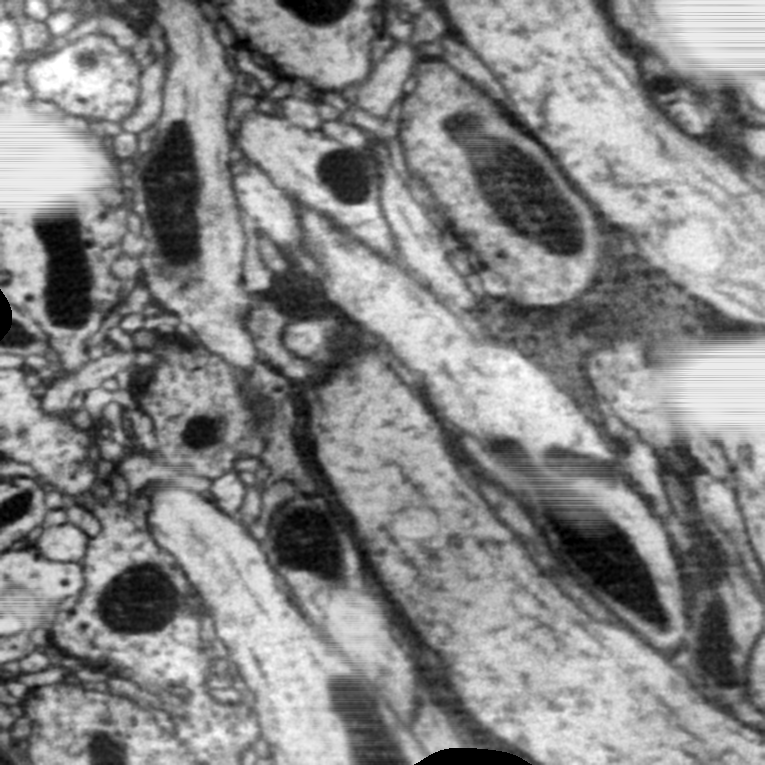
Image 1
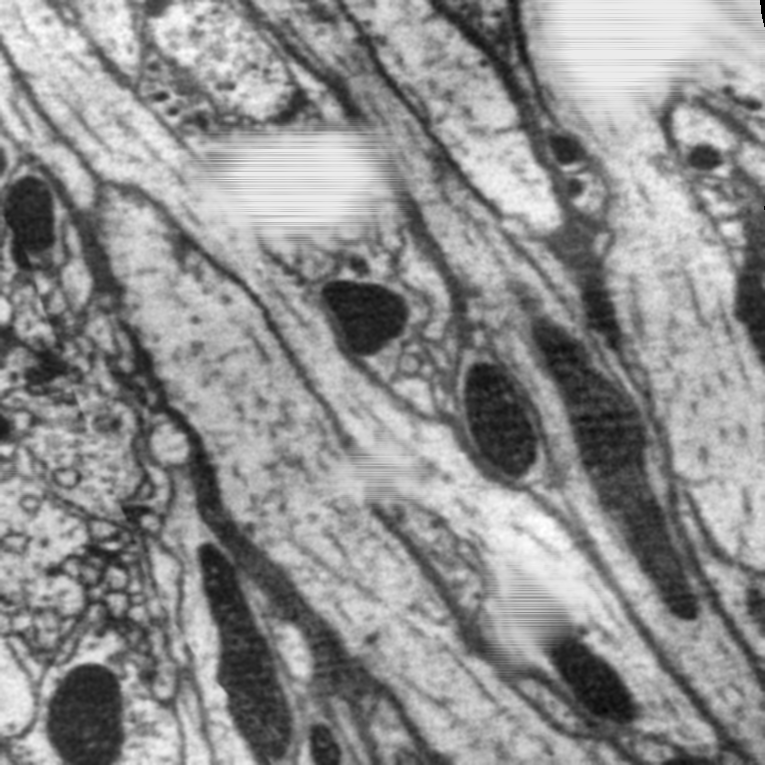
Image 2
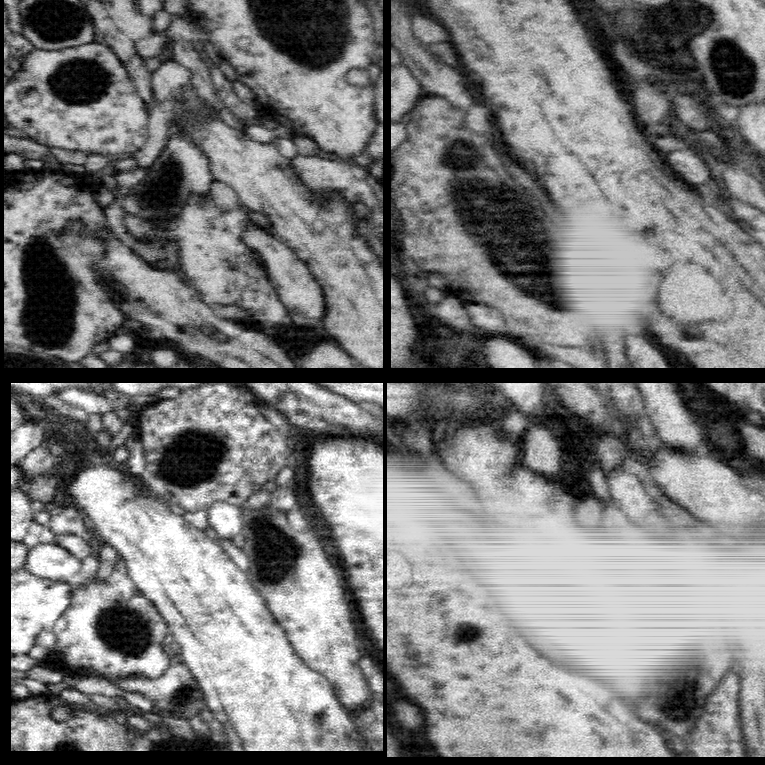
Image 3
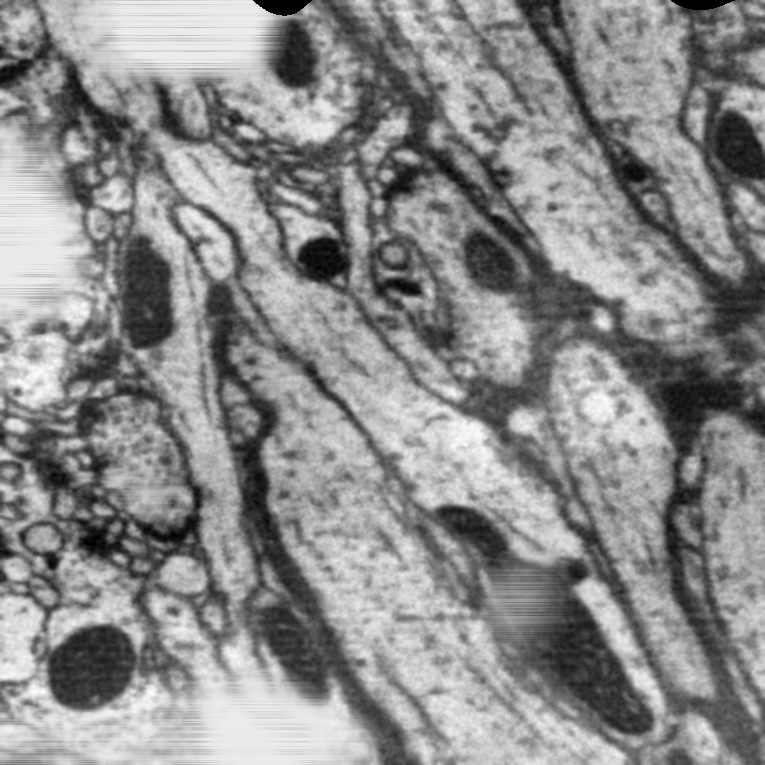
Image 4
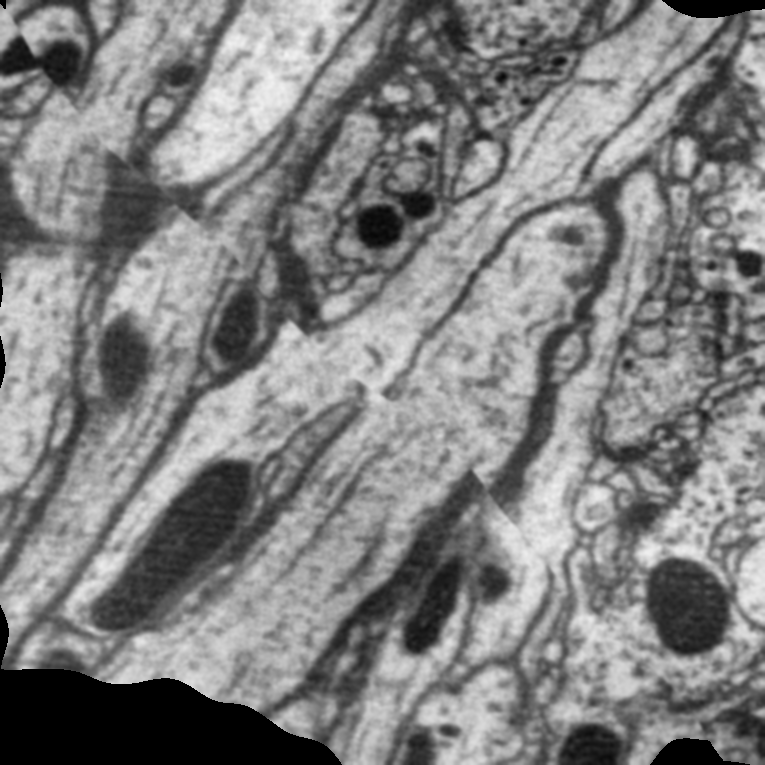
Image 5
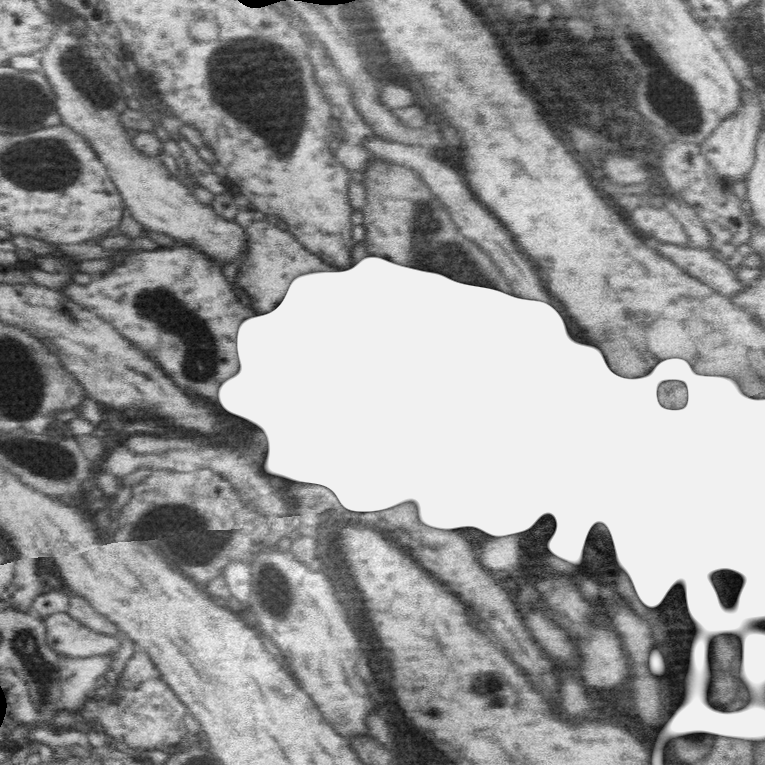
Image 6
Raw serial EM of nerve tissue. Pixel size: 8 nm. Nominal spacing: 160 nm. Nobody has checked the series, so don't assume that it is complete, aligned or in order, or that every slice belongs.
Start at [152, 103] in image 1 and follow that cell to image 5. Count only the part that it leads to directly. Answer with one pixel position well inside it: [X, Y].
[685, 153]

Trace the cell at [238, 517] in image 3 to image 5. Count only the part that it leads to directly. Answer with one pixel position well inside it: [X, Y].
[595, 503]

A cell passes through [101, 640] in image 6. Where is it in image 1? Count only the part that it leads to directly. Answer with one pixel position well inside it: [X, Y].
[58, 543]

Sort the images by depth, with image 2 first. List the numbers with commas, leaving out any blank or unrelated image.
2, 5, 4, 1, 3, 6

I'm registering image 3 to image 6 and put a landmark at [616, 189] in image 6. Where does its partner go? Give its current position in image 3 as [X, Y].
[653, 137]

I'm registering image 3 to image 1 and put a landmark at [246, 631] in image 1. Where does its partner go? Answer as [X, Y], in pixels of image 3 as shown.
[223, 657]

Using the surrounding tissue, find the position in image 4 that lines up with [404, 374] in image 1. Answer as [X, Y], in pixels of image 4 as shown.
[373, 458]

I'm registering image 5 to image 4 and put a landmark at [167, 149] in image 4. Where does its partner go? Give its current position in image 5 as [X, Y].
[639, 87]

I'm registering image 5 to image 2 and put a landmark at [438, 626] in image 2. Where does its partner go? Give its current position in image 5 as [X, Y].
[301, 523]

